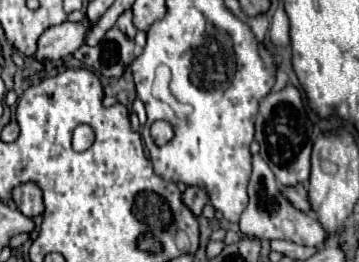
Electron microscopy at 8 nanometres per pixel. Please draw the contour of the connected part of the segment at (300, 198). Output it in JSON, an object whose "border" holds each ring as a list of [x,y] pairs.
{"border":[[[298,184],[298,186],[288,186],[288,188],[282,190],[282,194],[284,194],[284,198],[286,198],[290,204],[294,204],[298,210],[302,210],[302,212],[306,212],[306,214],[312,210],[310,200],[308,200],[308,190],[306,190],[302,184]]]}

